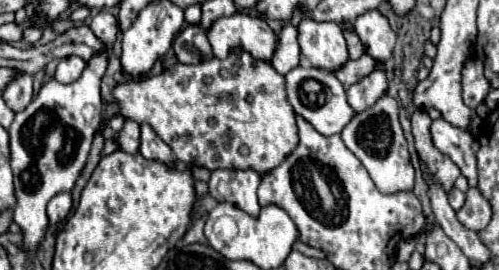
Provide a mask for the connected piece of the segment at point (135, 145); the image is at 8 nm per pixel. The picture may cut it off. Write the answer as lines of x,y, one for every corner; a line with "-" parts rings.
126,121
118,133
118,145
126,153
138,153
140,149
140,125
136,121

